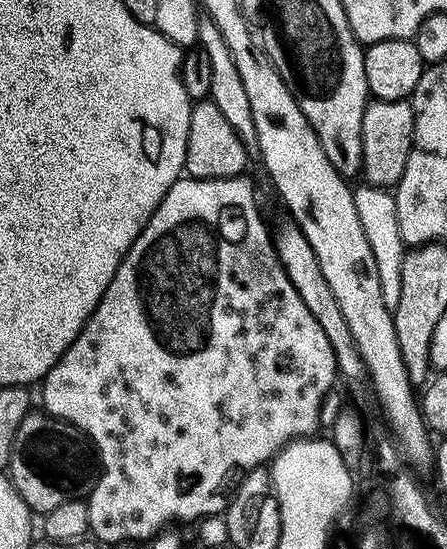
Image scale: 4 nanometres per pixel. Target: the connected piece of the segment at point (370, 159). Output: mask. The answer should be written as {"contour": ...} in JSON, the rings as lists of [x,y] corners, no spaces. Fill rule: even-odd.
{"contour":[[[377,99],[371,100],[367,104],[364,111],[364,119],[362,120],[362,171],[361,176],[364,178],[365,184],[375,185],[381,189],[390,189],[397,186],[398,181],[404,175],[404,167],[408,167],[408,155],[414,146],[414,106],[409,100],[403,99],[400,101],[379,101]]]}

